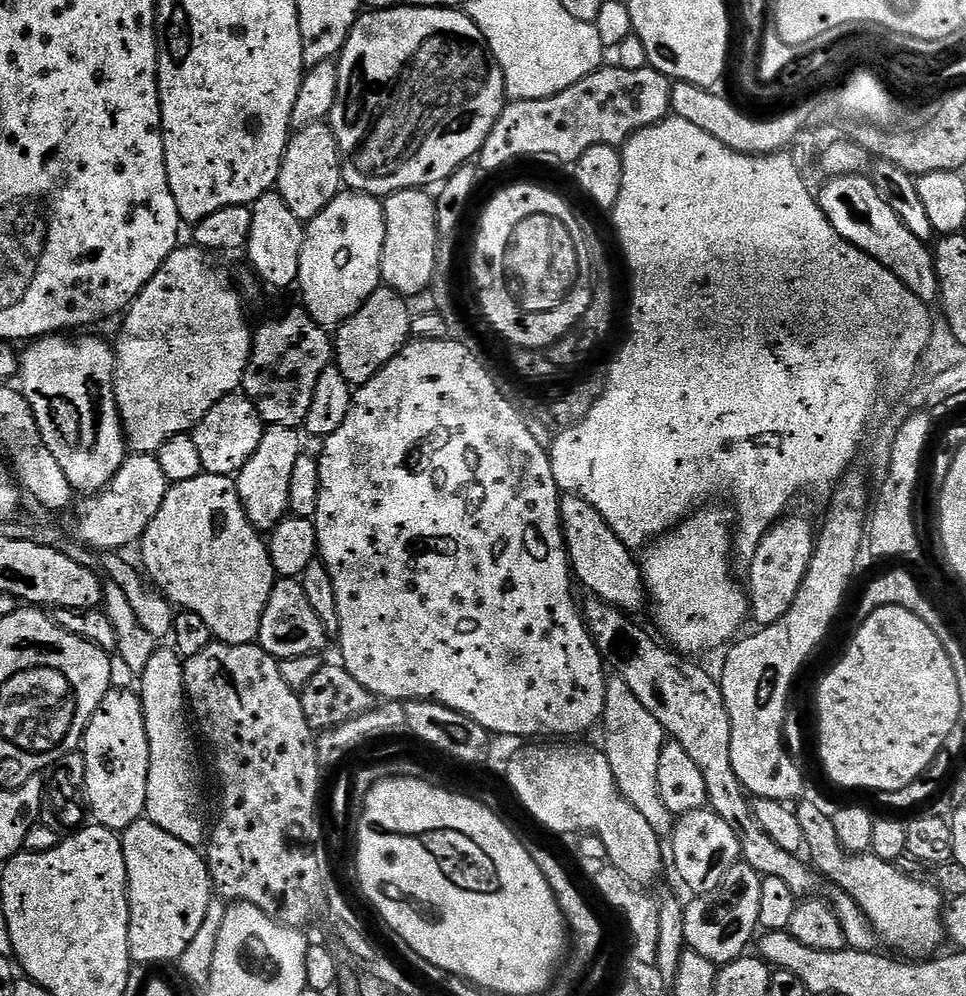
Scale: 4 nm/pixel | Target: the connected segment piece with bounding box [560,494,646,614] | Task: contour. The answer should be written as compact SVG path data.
M564 494L560 498L560 525L564 531L564 544L568 547L568 562L572 565L573 577L582 587L588 591L595 599L604 601L605 604L612 605L613 608L619 608L625 614L633 614L639 610L643 604L646 604L646 598L643 591L642 568L634 557L633 549L630 549L610 530L606 518L590 506L581 496L575 494Z

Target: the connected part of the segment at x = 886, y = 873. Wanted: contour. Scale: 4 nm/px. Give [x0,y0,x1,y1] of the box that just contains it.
[794,800,946,958]

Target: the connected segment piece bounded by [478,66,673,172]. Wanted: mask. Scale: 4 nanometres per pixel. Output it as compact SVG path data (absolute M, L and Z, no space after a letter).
M651 66L608 67L589 72L586 78L553 96L505 103L498 122L494 122L494 130L480 145L479 167L496 172L523 156L553 156L572 166L590 146L622 146L638 130L659 124L669 115L673 81L667 76Z

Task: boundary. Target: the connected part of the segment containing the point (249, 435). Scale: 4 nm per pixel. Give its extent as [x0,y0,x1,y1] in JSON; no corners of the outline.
[190,396,265,477]

